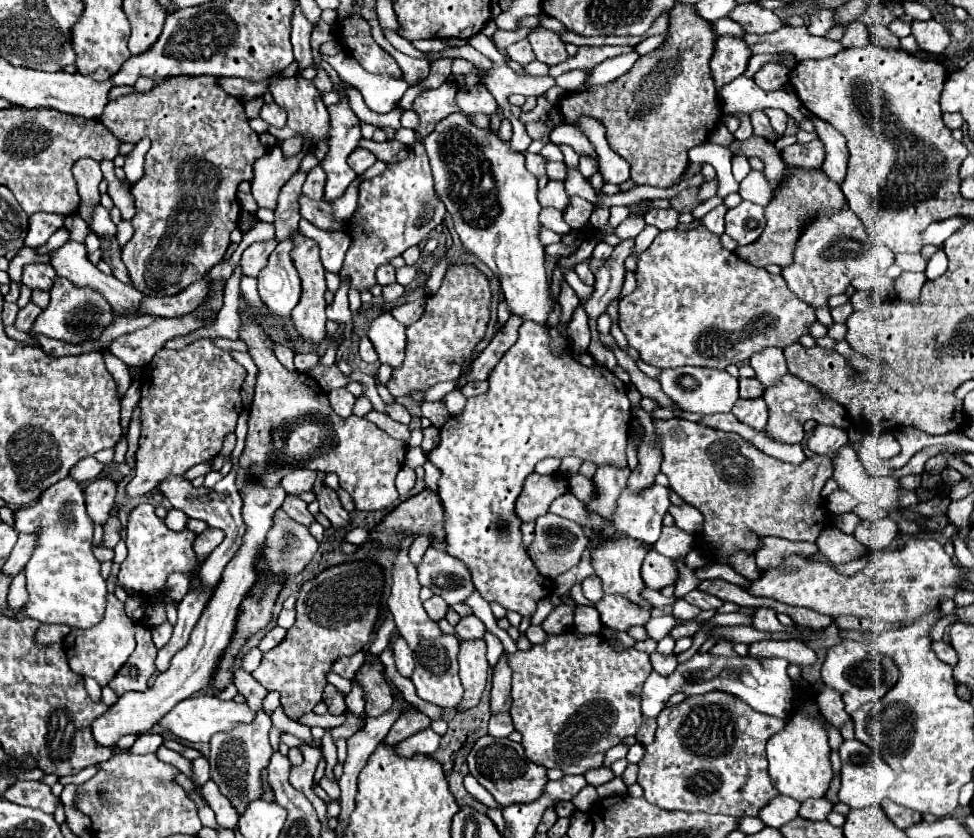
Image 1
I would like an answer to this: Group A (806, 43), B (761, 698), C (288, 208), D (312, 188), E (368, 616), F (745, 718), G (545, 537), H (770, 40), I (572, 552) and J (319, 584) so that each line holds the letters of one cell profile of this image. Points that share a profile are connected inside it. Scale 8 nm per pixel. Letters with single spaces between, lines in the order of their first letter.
A H
B
C
D
E J
F
G I

